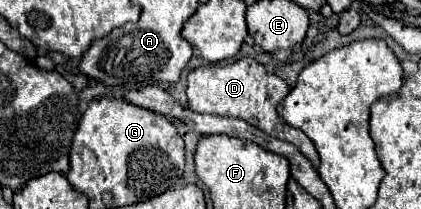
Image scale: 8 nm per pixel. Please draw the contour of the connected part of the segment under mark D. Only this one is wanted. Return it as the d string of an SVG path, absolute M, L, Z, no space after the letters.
M241 58L241 60L237 60L233 64L225 64L225 66L219 66L219 64L201 66L193 72L189 72L187 80L189 80L187 98L189 98L189 108L193 108L193 112L241 118L273 138L293 142L295 148L301 154L305 154L307 160L311 160L313 168L319 164L315 144L301 130L295 130L293 126L285 124L277 114L277 104L289 94L291 88L277 74L265 72L265 68L257 60Z

